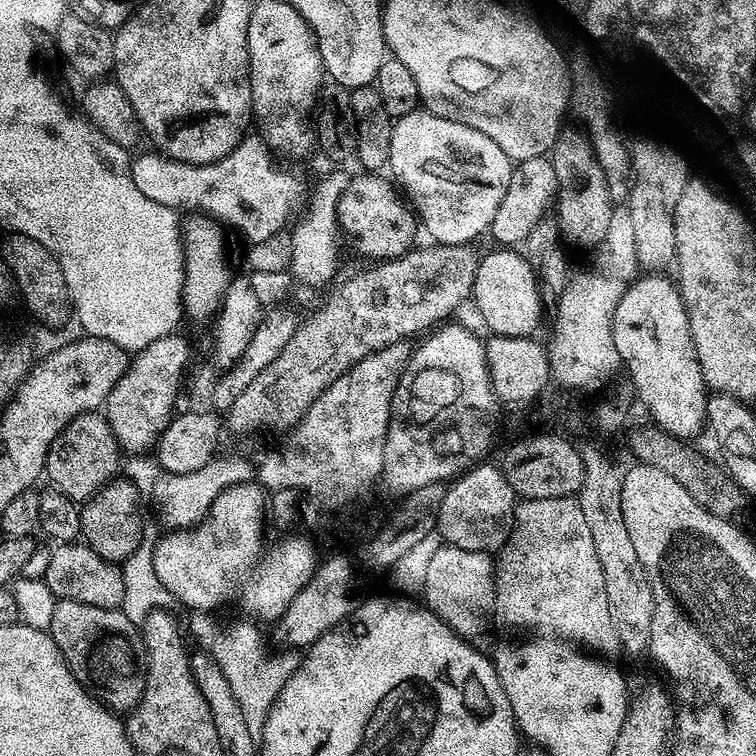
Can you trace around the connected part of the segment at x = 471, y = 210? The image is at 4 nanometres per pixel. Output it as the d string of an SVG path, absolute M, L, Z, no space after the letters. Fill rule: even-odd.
M417 110L392 125L391 179L408 191L407 199L423 231L425 228L437 244L472 244L475 236L491 229L506 187L504 164L506 157L498 142L490 142L486 134L456 120Z

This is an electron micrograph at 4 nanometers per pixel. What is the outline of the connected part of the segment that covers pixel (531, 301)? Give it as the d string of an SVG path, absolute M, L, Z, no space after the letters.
M496 250L483 257L473 284L472 296L482 319L488 323L488 332L498 336L527 336L540 324L542 288L536 285L532 264L516 250Z

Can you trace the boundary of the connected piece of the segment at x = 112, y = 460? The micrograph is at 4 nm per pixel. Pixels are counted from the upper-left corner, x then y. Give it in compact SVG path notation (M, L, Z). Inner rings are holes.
M99 411L87 412L78 418L74 418L54 438L54 442L48 451L46 476L47 479L52 479L51 487L55 489L55 491L66 494L77 502L87 502L91 500L96 493L102 491L110 481L117 479L119 472L116 471L120 468L120 458L122 458L122 451L118 441L115 440L107 417Z

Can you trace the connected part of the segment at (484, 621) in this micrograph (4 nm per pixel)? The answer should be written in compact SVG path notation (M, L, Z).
M441 547L428 567L422 591L423 603L457 636L478 642L494 624L496 606L496 573L489 553Z

